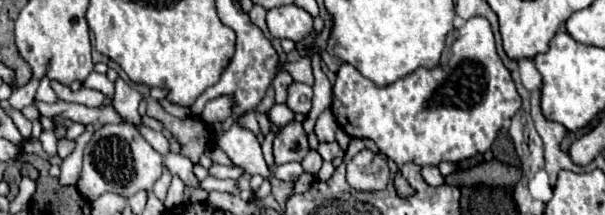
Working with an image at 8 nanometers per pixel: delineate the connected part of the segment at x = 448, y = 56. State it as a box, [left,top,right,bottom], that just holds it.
[332,16,520,166]

